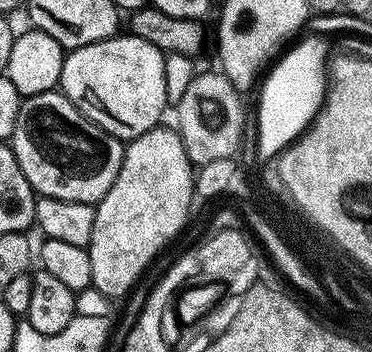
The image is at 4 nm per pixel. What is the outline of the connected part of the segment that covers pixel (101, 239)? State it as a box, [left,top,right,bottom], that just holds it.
[89,127,194,298]

